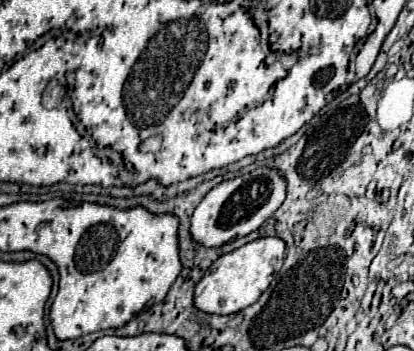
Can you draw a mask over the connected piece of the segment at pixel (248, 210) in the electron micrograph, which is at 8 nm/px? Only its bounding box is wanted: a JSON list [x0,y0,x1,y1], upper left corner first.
[190,167,286,247]

